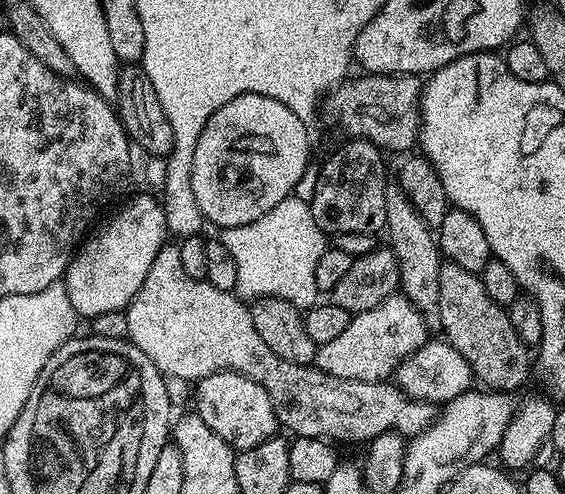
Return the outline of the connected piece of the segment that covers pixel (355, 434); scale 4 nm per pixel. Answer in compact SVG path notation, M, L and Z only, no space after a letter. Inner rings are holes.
M166 243L159 254L155 254L155 262L151 262L151 270L147 270L147 278L143 278L143 286L139 286L135 298L124 309L124 313L129 331L128 340L139 346L139 350L143 350L151 362L155 362L162 376L196 382L216 372L237 372L251 378L251 382L267 390L267 398L271 398L278 425L282 429L290 428L294 437L310 436L330 442L368 442L385 431L393 430L405 438L412 438L435 419L434 405L424 400L412 400L396 383L335 378L335 374L327 374L316 366L296 364L279 358L279 354L275 354L275 350L271 350L271 346L259 338L259 330L255 330L255 322L251 322L249 308L233 292L215 290L215 286L211 286L208 280L187 278L187 274L183 274L183 262L179 262L179 247L176 243Z

